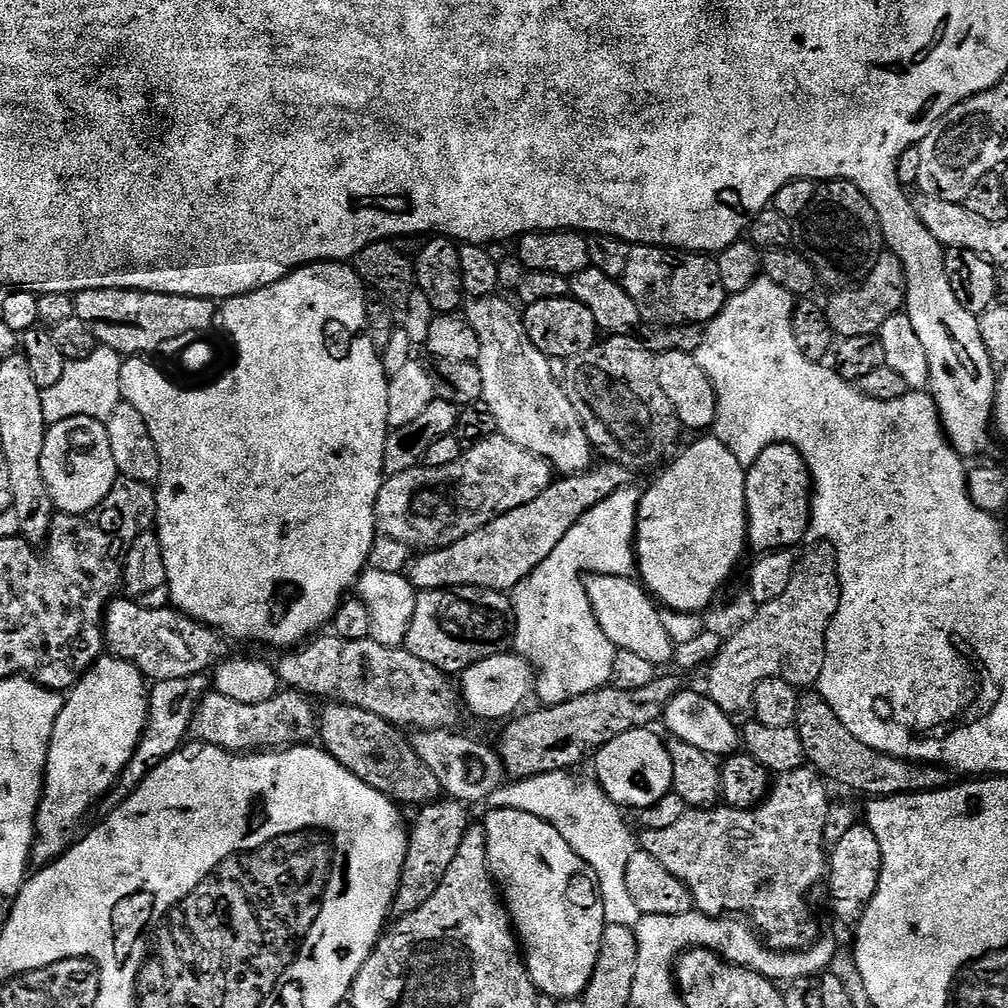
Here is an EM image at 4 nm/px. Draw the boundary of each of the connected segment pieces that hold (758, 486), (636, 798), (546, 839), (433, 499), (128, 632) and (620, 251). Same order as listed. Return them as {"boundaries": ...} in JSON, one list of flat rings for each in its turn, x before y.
{"boundaries":[[[772,444,757,451,754,463,747,465,746,506,748,507,748,544,756,554,792,550,808,532,808,523,814,520,814,485,802,454,789,444]],[[639,728,618,734,614,742,606,742,594,757,595,779,618,806,633,810,649,808,658,802,658,798,666,798,666,794,672,791,672,759,668,746,654,733,652,728]],[[494,808,487,814,489,816,483,817,482,823,486,834,488,869,492,871,496,887,506,901,512,927,520,941,524,964,536,991,545,997,553,996,556,1002,583,997,598,962,598,950,606,927,596,873,570,847,566,838,558,834,556,827,542,818,534,818,534,814,526,814,522,810,505,808]],[[499,434,490,435,482,440,473,443,471,447,464,450,461,456,454,461,453,464,442,466,441,468,427,468,421,466,419,468,411,468,402,474,394,474,385,479,383,486,380,487,378,494,378,502,376,503,376,527,379,535,389,536,398,542,407,544,409,549,416,550,435,550,445,548,454,542,458,542,462,538,466,538,466,534,474,534,474,530,478,530,482,526,490,523,495,516,506,514,510,510,514,510,518,506,522,506,526,502,534,502,534,498,538,498,545,490,547,490,554,482,554,469,543,456,536,456,533,452,526,451,522,446,518,446,514,442,510,442,506,437]],[[117,598,109,604,104,641,115,659,130,662,152,682,199,676,215,669,229,655,229,641,216,629,200,624,175,607,148,608,132,598]],[[588,236,588,249,592,259,591,267,602,270,638,306,641,317,652,326,670,324,703,324,714,319,730,294,722,286,722,277,711,255,686,252,674,248,655,248,652,244,631,244,617,236]]]}

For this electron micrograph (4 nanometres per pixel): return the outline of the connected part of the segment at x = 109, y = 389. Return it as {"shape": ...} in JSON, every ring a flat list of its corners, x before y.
{"shape":[[97,346,88,356,70,360,66,366,66,374,62,374,62,379,56,385,42,391,42,410,46,414,48,425,75,416,89,416,95,420,107,421,122,402,120,375,123,365,121,353,103,346]]}

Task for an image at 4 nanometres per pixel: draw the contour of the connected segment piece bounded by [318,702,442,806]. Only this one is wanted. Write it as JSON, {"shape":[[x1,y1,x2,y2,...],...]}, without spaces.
{"shape":[[328,702,318,712,318,740,324,751,330,753,350,774,362,778,366,786,391,796,397,805,425,806,441,799,440,783,414,752,411,739,397,725,391,724,370,710,355,708,349,704]]}

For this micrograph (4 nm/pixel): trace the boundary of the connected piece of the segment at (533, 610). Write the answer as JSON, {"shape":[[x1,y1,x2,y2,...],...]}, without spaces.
{"shape":[[629,486,598,502,598,506,582,514,582,518,570,530,570,534,566,534,566,538,562,538,562,542,554,546,554,554,550,554,550,558,546,558,542,566,535,568,510,593,516,611,514,648,536,671,534,692,537,697,540,695,541,705,561,704,573,700,582,694,605,687,612,679,612,667,618,650,612,645,610,638,606,638,602,626,598,626,598,618,588,597,585,577,582,578,580,575,588,572,587,574,598,576,631,577,637,571,636,517,640,515,641,495,641,489]]}

